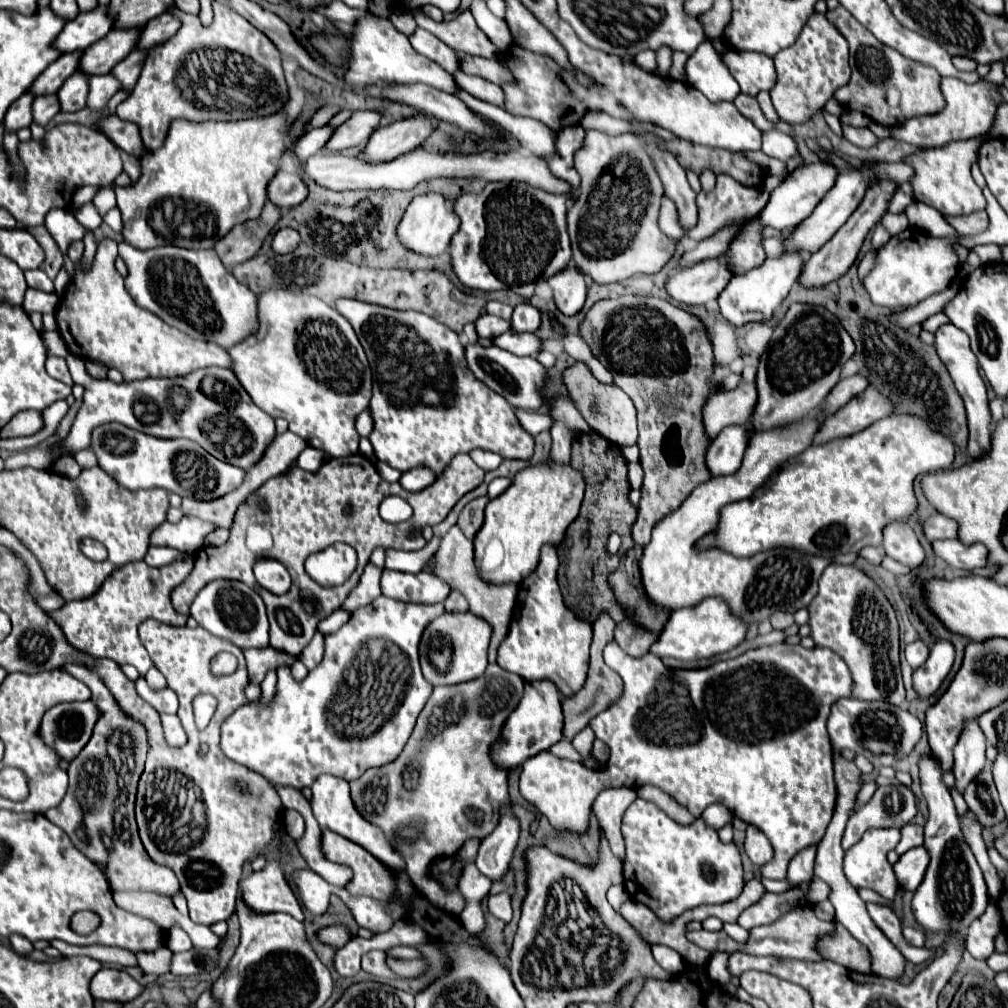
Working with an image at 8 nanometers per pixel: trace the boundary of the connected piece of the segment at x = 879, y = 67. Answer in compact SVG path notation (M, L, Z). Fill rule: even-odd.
M843 7L827 11L825 17L849 43L851 81L835 93L845 109L863 111L867 117L881 125L899 127L911 117L933 115L945 107L945 97L939 87L941 75L937 75L927 65L917 65L917 61L909 61L895 49L885 47Z

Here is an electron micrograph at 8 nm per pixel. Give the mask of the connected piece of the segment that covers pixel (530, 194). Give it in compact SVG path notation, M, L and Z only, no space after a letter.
M581 125L565 127L555 137L555 153L551 157L543 157L549 171L555 177L559 177L571 185L569 193L555 195L555 193L547 193L539 187L531 187L521 181L511 181L511 183L497 181L497 183L487 183L485 191L479 195L463 193L461 197L457 197L453 209L461 219L461 227L451 239L451 261L453 261L453 269L459 277L459 281L463 285L473 287L473 289L483 289L483 291L513 289L515 293L529 299L539 281L553 277L553 273L559 273L561 269L565 269L569 265L571 243L569 243L569 235L567 235L565 215L567 215L567 201L571 199L571 195L575 193L575 189L579 185L579 173L575 171L573 155L583 147L583 139L585 139L585 129Z

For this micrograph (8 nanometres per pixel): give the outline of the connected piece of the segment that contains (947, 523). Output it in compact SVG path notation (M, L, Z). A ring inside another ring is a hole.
M937 513L937 515L929 517L929 519L923 523L923 531L925 531L925 537L927 537L929 541L955 539L955 537L957 537L957 531L959 531L959 525L957 525L957 521L945 517L943 513Z

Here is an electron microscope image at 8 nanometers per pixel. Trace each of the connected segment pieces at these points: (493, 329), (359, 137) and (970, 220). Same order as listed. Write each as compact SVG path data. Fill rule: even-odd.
M483 313L477 321L475 321L475 327L477 327L477 333L479 337L497 337L497 333L505 333L511 329L511 321L505 321L501 317L495 317L495 315L487 315Z
M357 111L349 121L337 127L335 135L329 139L327 149L331 151L343 151L357 145L365 145L371 137L371 133L379 127L381 113L377 111Z
M977 211L977 213L971 213L971 215L961 215L959 217L947 217L947 215L945 215L945 221L947 221L959 235L981 233L981 229L985 229L985 225L989 223L985 211Z

